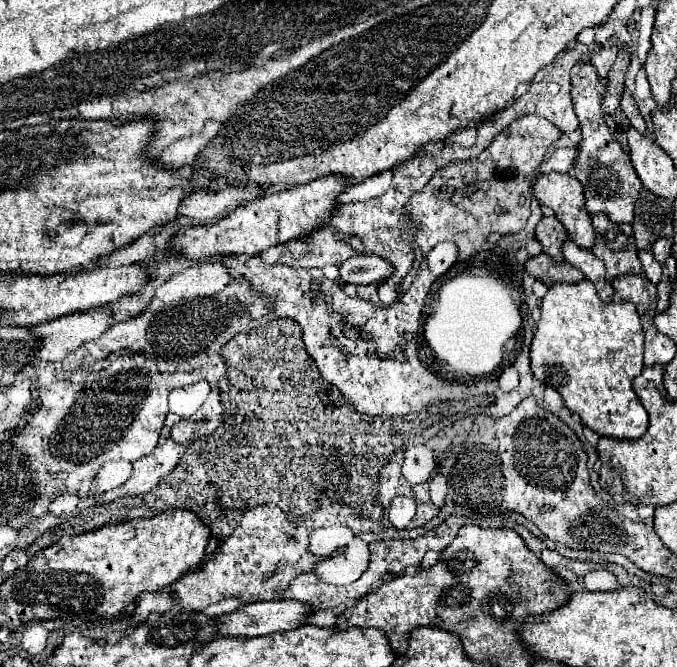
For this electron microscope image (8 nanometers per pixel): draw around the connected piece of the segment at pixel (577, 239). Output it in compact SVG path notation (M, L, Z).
M554 171L542 173L534 181L532 191L542 205L554 211L554 215L578 247L592 247L596 235L592 233L592 221L588 211L584 211L584 195L576 177Z

